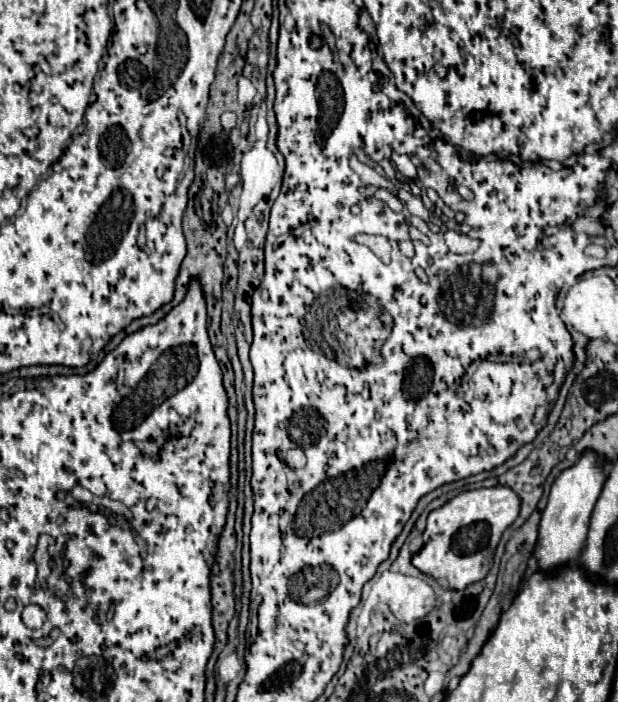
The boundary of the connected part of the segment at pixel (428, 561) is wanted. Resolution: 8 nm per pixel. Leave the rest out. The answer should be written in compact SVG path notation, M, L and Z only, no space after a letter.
M506 486L460 492L442 508L430 512L424 530L424 548L412 556L412 564L436 580L448 580L452 590L464 590L486 578L500 536L518 518L518 512L520 498Z

